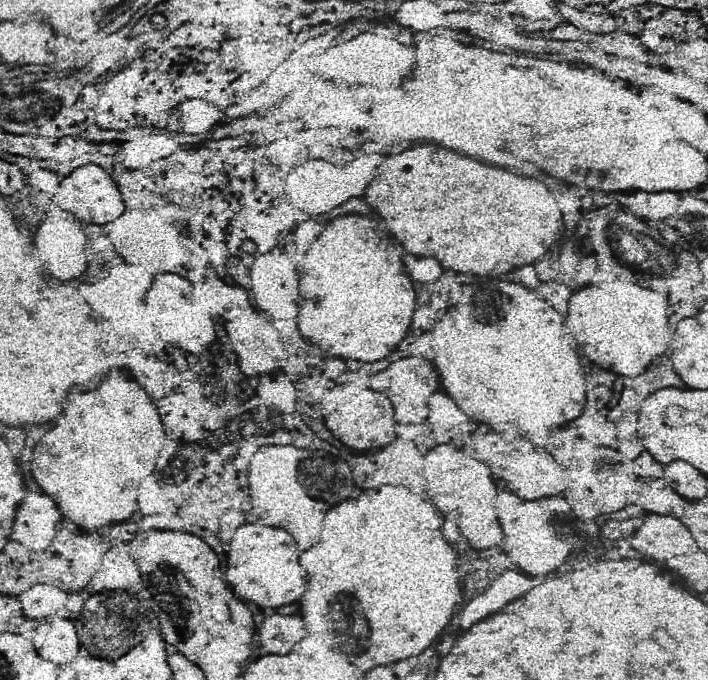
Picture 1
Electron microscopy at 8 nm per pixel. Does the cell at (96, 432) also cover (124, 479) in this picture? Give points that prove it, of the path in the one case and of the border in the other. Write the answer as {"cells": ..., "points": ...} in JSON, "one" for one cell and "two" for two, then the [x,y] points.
{"cells":"one","points":[[117,479]]}

